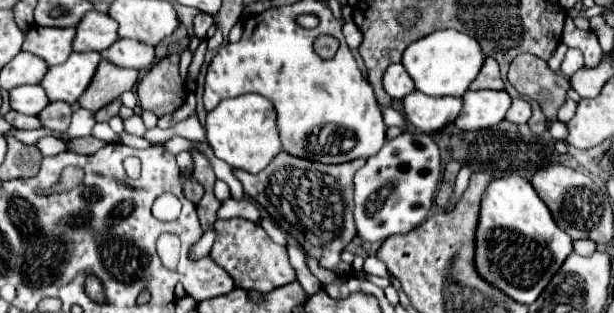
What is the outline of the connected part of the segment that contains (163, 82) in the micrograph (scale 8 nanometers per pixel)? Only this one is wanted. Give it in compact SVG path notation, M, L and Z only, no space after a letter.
M172 54L150 66L136 92L142 110L150 110L162 118L186 102L186 88L178 72L178 62L178 54Z

